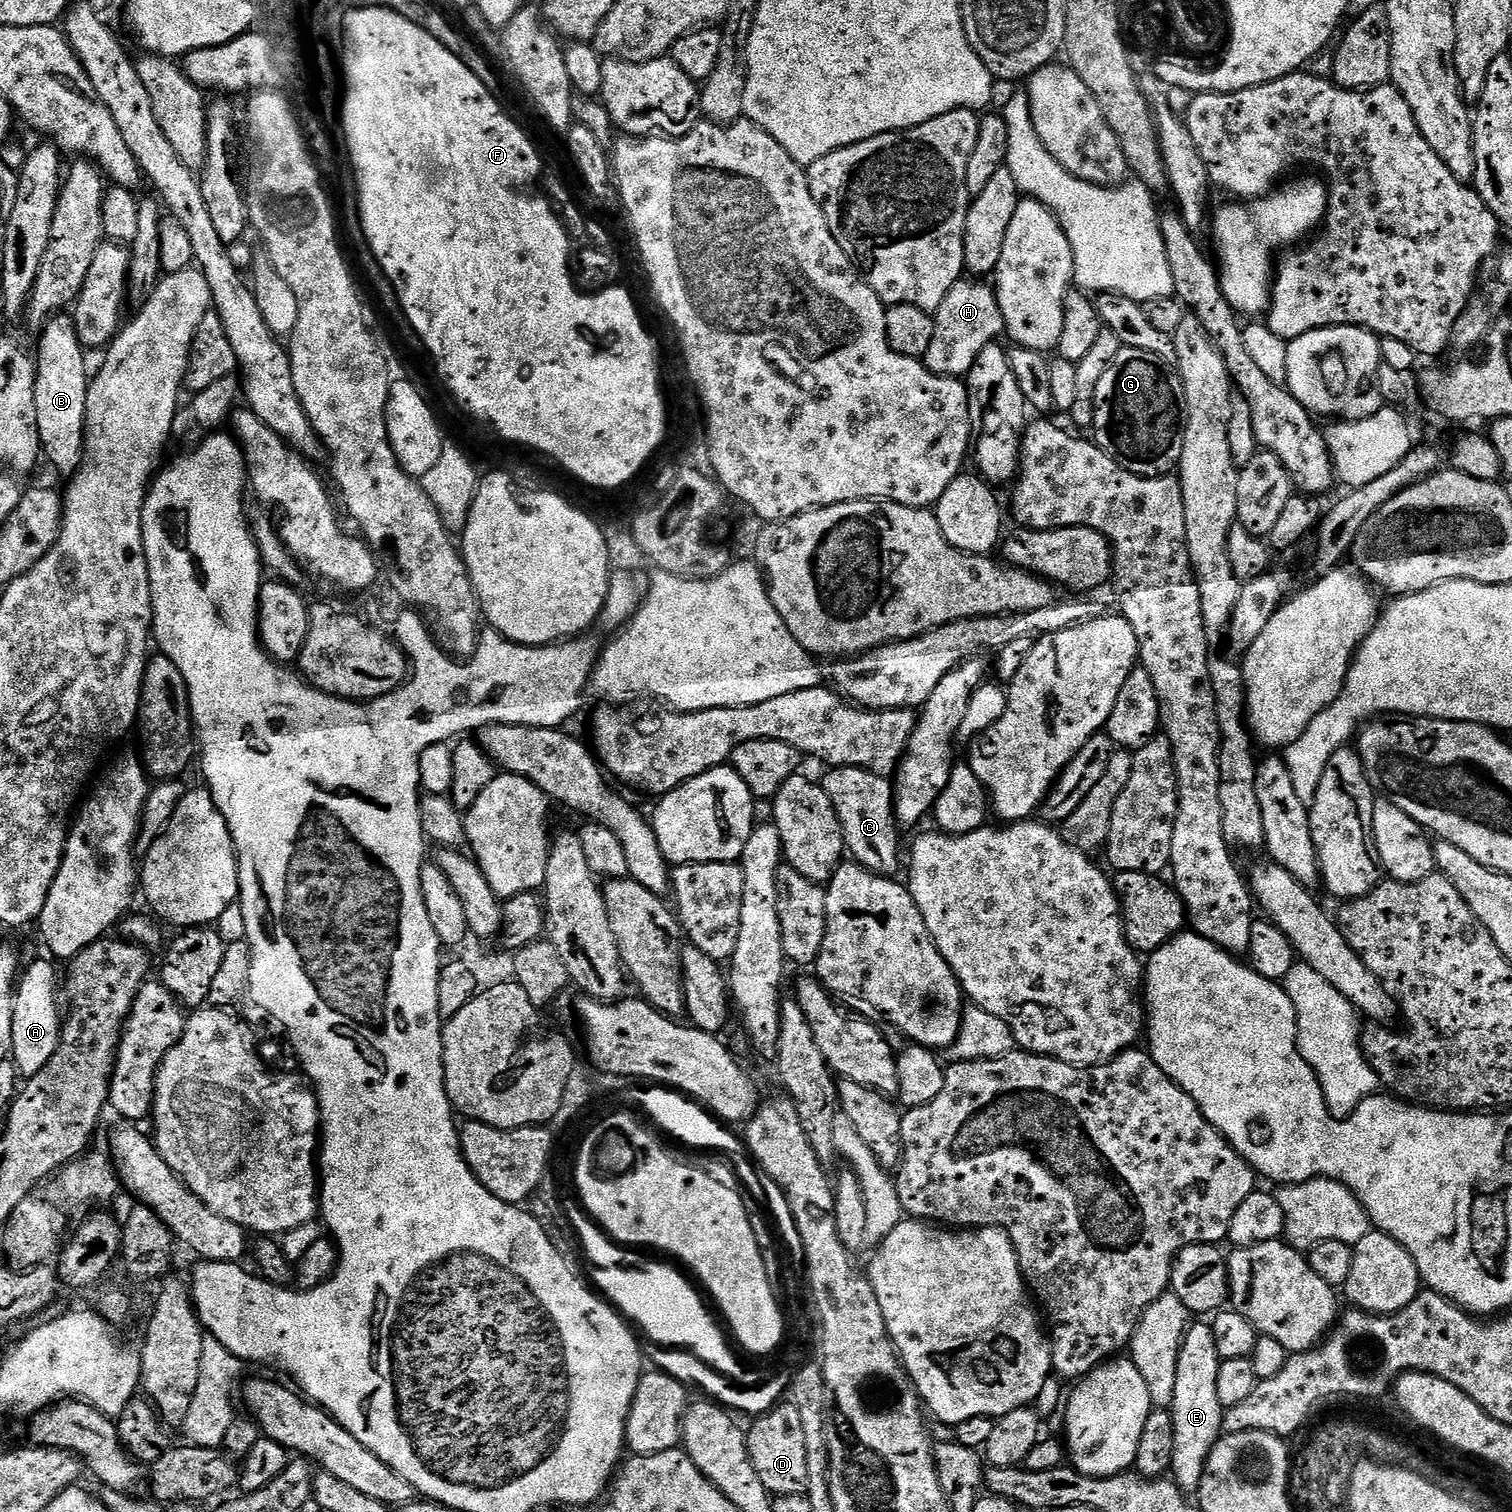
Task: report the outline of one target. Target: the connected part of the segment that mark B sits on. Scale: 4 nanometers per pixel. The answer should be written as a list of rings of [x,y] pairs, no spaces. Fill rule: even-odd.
[[[57,314],[39,329],[40,341],[34,344],[36,358],[36,385],[34,386],[34,410],[38,414],[38,434],[40,447],[45,461],[49,460],[60,472],[71,474],[80,469],[84,457],[84,419],[86,418],[86,394],[90,379],[90,368],[84,361],[86,349],[80,343],[78,330],[71,315]]]

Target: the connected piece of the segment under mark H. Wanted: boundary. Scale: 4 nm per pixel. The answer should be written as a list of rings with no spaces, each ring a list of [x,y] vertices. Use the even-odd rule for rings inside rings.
[[[961,278],[934,313],[934,338],[930,342],[930,350],[926,350],[922,358],[924,365],[934,374],[967,377],[978,354],[982,354],[984,347],[999,337],[996,335],[1004,332],[1004,319],[996,293],[984,284],[987,283],[976,278]]]

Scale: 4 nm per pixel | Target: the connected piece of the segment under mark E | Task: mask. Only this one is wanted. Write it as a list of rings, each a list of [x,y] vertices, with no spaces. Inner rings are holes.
[[[1189,1323],[1178,1350],[1178,1370],[1174,1374],[1174,1398],[1170,1409],[1174,1418],[1174,1458],[1170,1476],[1185,1494],[1199,1493],[1206,1462],[1224,1431],[1226,1409],[1222,1402],[1218,1402],[1220,1362],[1218,1346],[1214,1346],[1211,1323]]]

